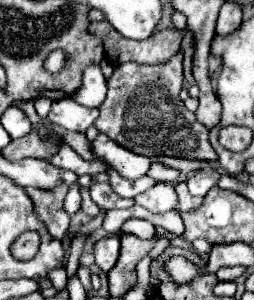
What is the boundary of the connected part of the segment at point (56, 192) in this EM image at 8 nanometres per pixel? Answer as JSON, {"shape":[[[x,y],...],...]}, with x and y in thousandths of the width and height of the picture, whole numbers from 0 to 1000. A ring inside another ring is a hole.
{"shape":[[[228,607],[205,633],[150,633],[150,627],[110,620],[102,640],[134,667],[142,707],[189,753],[189,773],[205,773],[213,787],[228,787],[244,800],[276,753],[276,720],[252,707],[260,613]]]}

